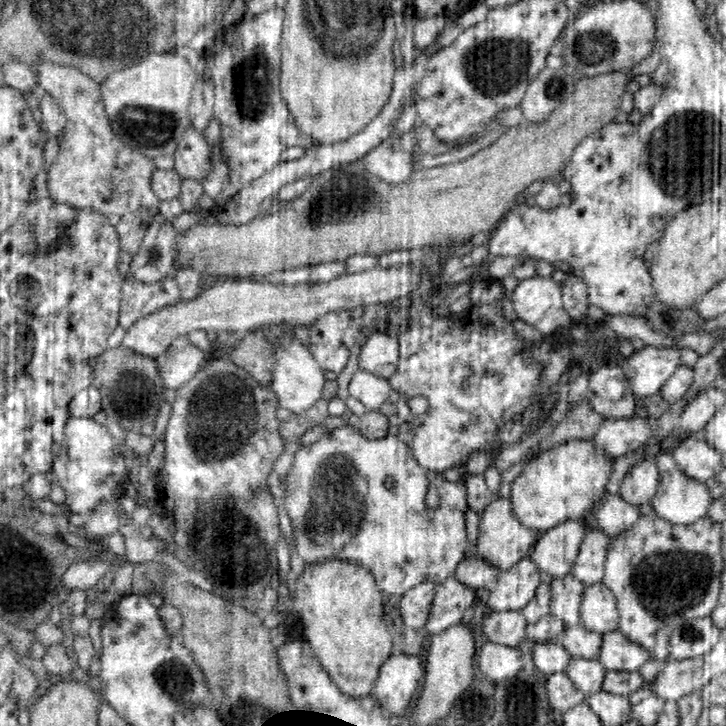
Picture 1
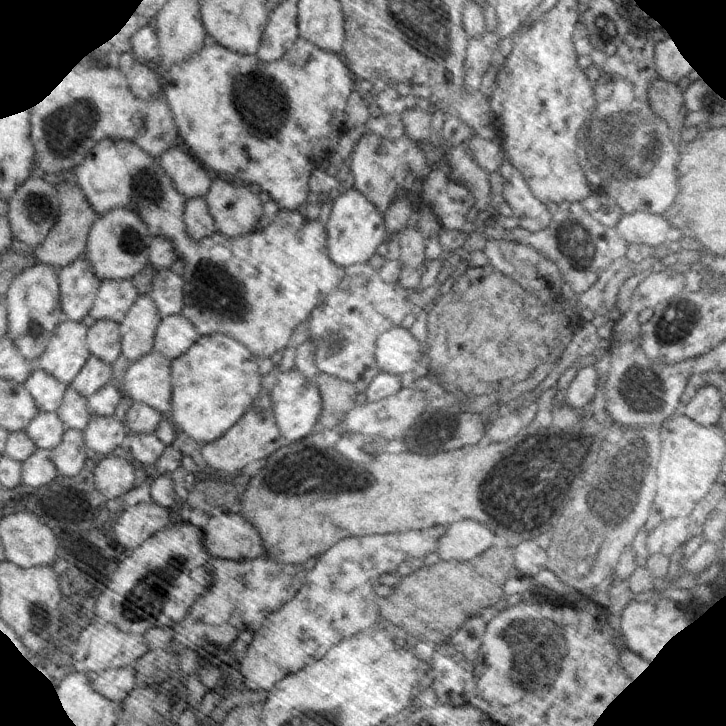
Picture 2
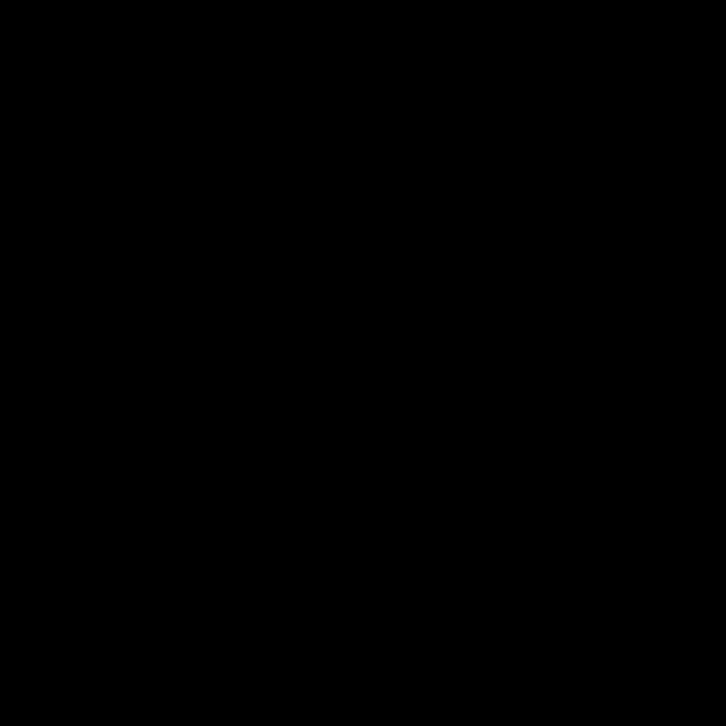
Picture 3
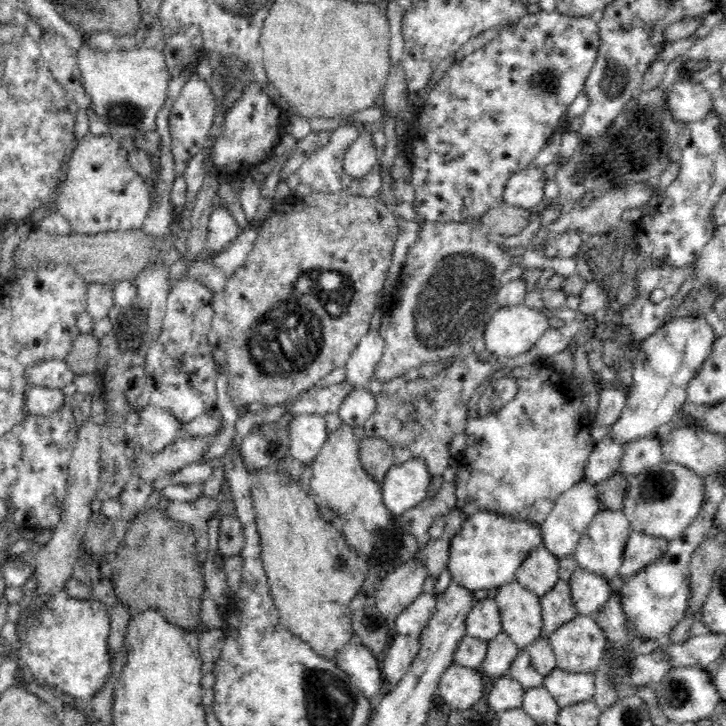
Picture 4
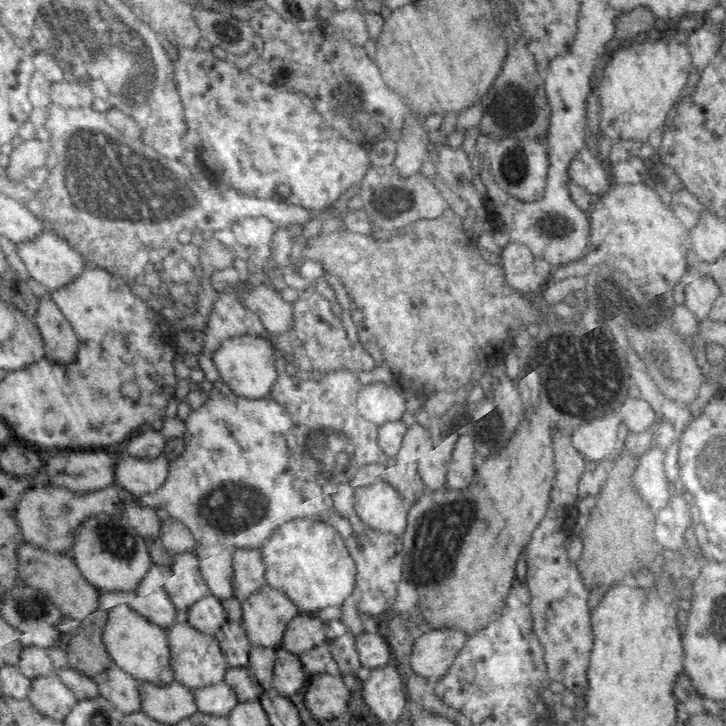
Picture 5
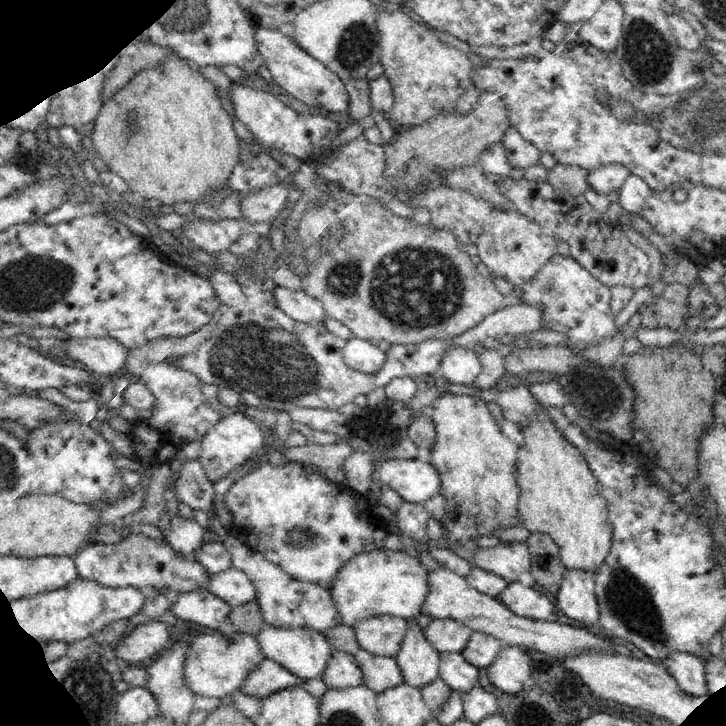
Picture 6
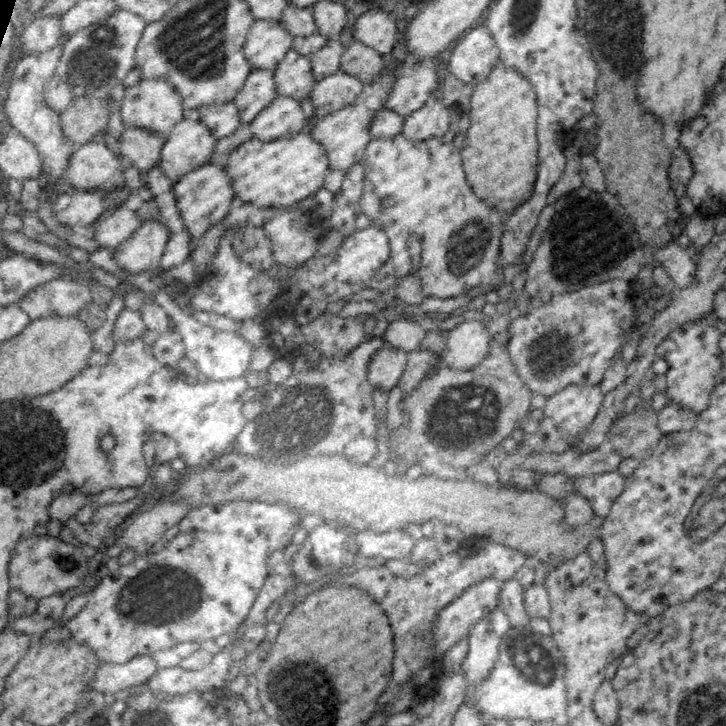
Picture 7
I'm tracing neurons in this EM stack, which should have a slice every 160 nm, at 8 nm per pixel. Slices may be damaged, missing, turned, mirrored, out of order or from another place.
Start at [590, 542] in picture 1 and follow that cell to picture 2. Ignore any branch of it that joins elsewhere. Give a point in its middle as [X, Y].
[98, 374]

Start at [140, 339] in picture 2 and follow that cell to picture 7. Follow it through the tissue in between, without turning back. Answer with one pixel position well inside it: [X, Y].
[204, 196]

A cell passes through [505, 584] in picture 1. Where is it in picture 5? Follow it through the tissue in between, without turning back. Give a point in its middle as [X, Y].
[303, 633]

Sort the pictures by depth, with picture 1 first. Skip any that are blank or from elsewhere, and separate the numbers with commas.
1, 7, 6, 4, 5, 2

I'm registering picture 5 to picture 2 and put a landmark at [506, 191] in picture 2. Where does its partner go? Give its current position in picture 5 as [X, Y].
[316, 220]

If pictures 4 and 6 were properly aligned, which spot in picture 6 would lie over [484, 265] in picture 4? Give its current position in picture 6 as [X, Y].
[219, 360]

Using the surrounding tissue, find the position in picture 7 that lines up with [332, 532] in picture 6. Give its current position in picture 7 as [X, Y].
[284, 237]

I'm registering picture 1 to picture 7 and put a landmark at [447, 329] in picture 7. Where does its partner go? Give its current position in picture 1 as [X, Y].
[324, 403]

